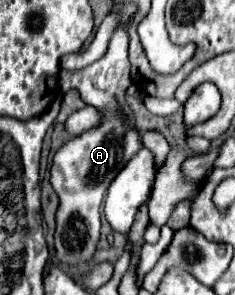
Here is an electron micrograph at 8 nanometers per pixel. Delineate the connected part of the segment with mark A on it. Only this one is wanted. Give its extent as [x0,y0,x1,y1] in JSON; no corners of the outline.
[50,27,142,267]

